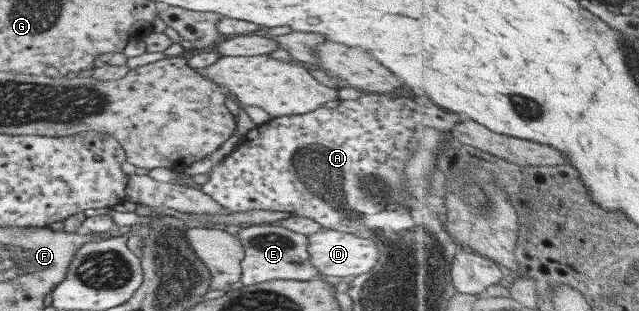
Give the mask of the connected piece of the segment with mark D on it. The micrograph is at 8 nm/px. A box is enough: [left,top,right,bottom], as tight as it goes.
[306,229,379,278]

